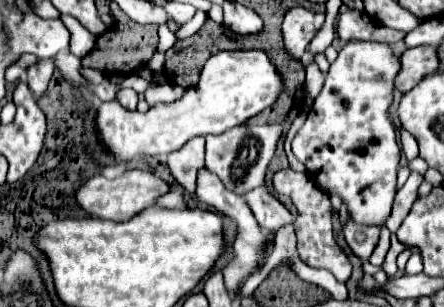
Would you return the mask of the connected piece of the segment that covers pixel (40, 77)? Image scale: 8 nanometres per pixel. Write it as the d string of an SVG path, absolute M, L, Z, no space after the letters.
M53 58L39 60L37 64L27 68L27 82L29 82L29 88L33 90L33 94L37 98L47 90L47 84L53 76L53 70L55 70L55 60Z

